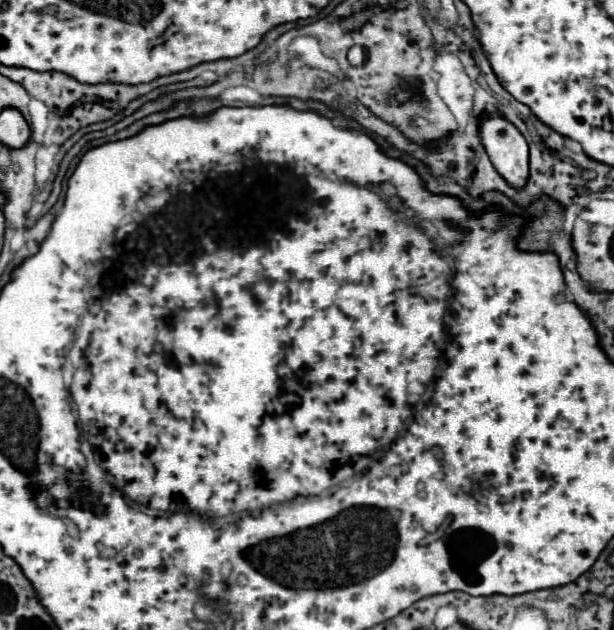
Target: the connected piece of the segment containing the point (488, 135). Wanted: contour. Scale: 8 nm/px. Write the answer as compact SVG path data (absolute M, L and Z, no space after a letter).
M499 114L485 116L479 134L495 170L509 186L523 188L529 180L529 146L523 134Z

